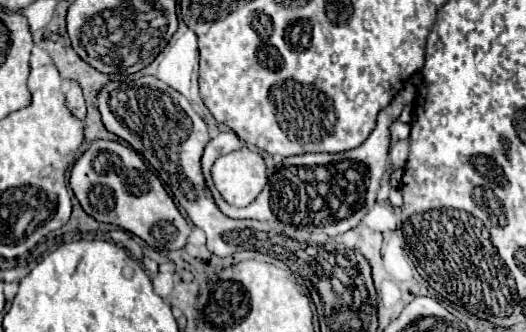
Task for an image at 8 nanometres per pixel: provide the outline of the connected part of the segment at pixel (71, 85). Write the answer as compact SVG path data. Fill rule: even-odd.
M70 80L68 82L68 88L66 88L66 104L70 108L70 112L84 120L86 118L86 102L84 102L84 96L82 96L82 88L76 80Z

